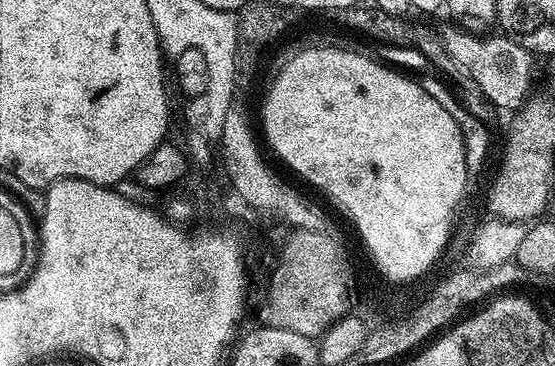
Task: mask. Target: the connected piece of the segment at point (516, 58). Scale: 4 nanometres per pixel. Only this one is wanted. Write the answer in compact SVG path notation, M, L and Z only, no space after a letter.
M450 23L446 30L441 30L442 45L472 75L475 90L483 93L498 109L512 109L518 111L531 100L530 88L534 85L535 54L519 45L512 37L497 35L498 37L481 37L481 32L470 27L459 27Z

